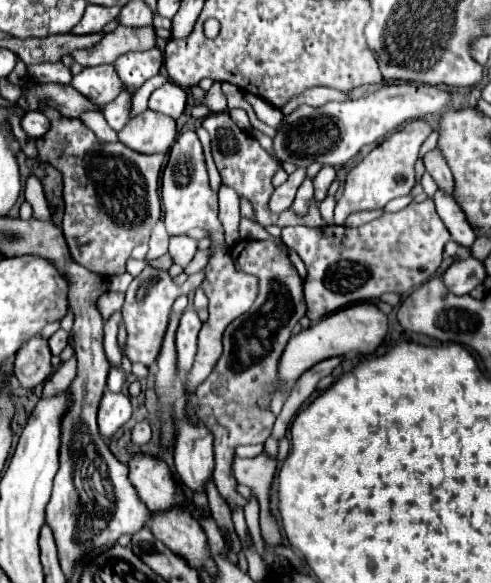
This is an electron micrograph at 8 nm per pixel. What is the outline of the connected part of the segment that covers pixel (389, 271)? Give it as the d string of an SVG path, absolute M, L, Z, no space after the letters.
M424 200L420 204L410 202L400 212L386 212L382 218L372 220L360 228L346 228L346 226L322 226L322 228L308 228L308 226L288 226L282 230L282 240L302 258L308 274L304 280L304 294L308 312L306 316L312 322L340 310L344 306L356 302L372 302L380 298L384 292L398 292L402 296L410 294L424 282L428 282L440 262L444 244L450 240L450 232L446 230L444 222L436 214L436 206L432 200Z

